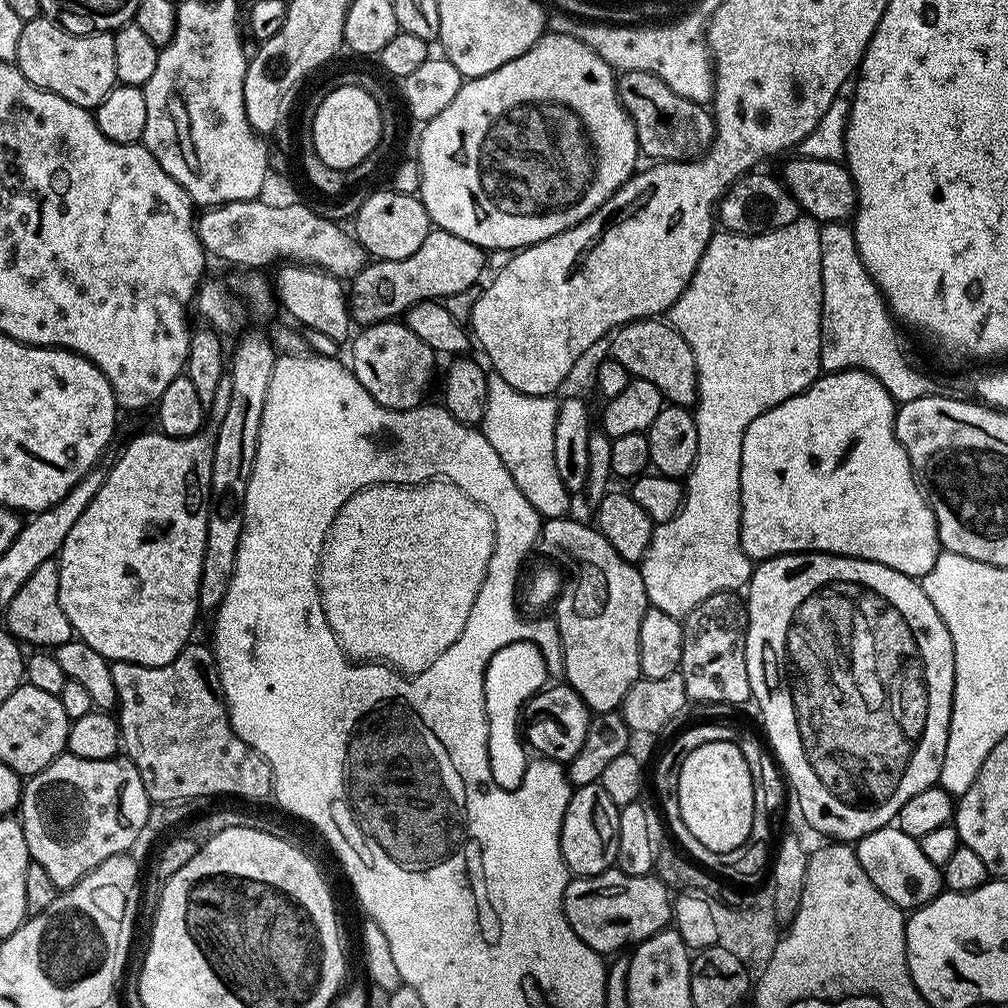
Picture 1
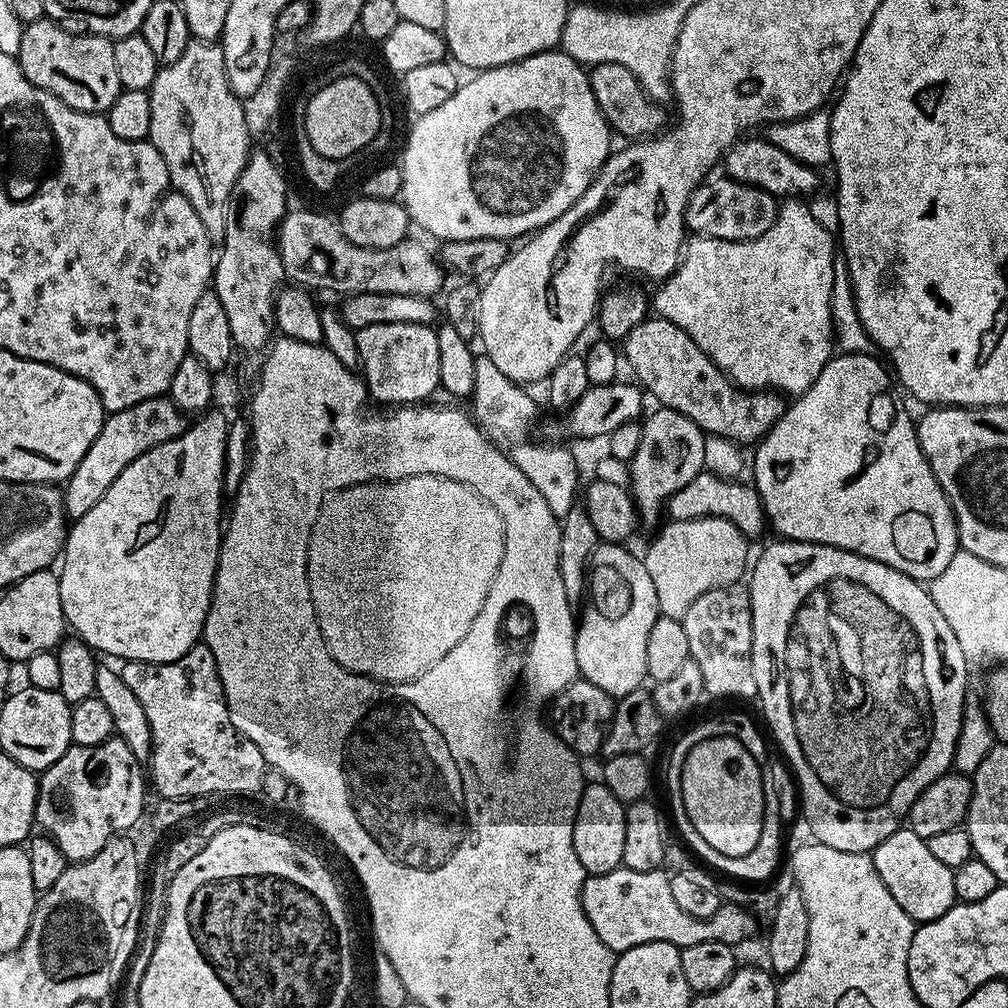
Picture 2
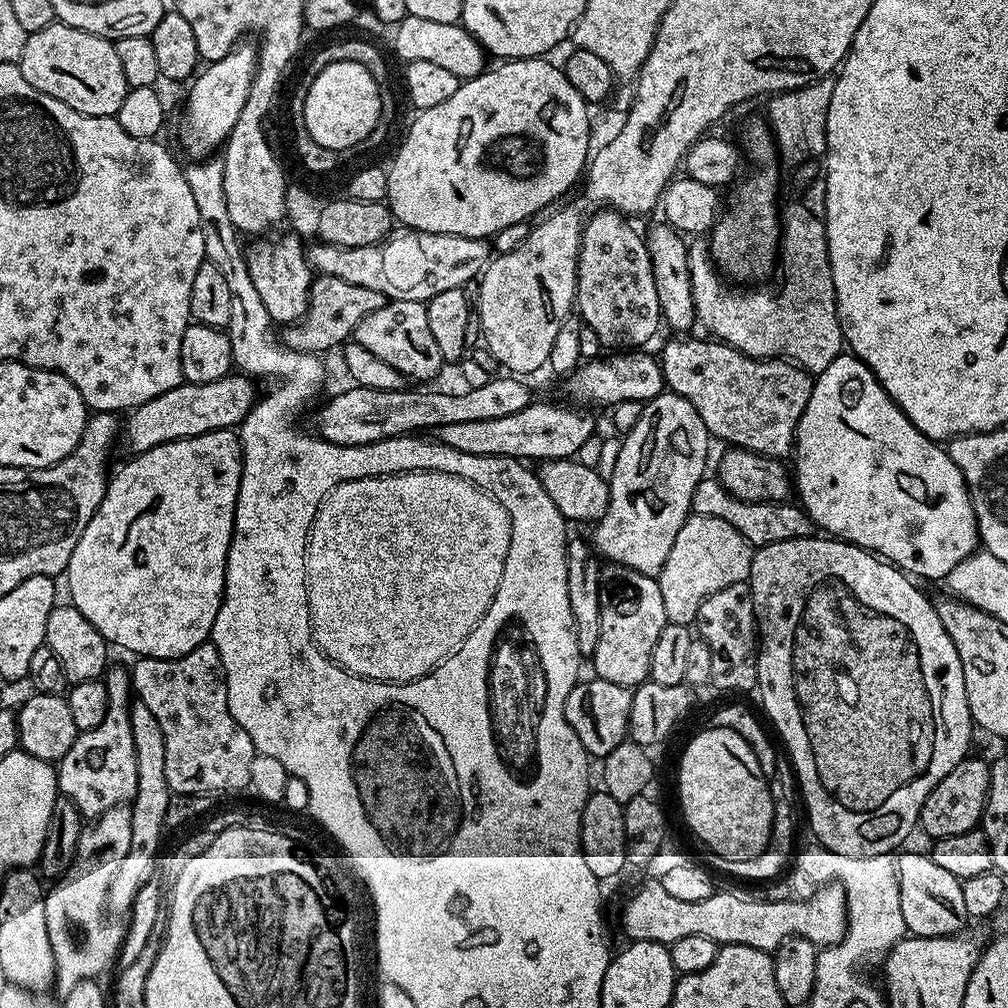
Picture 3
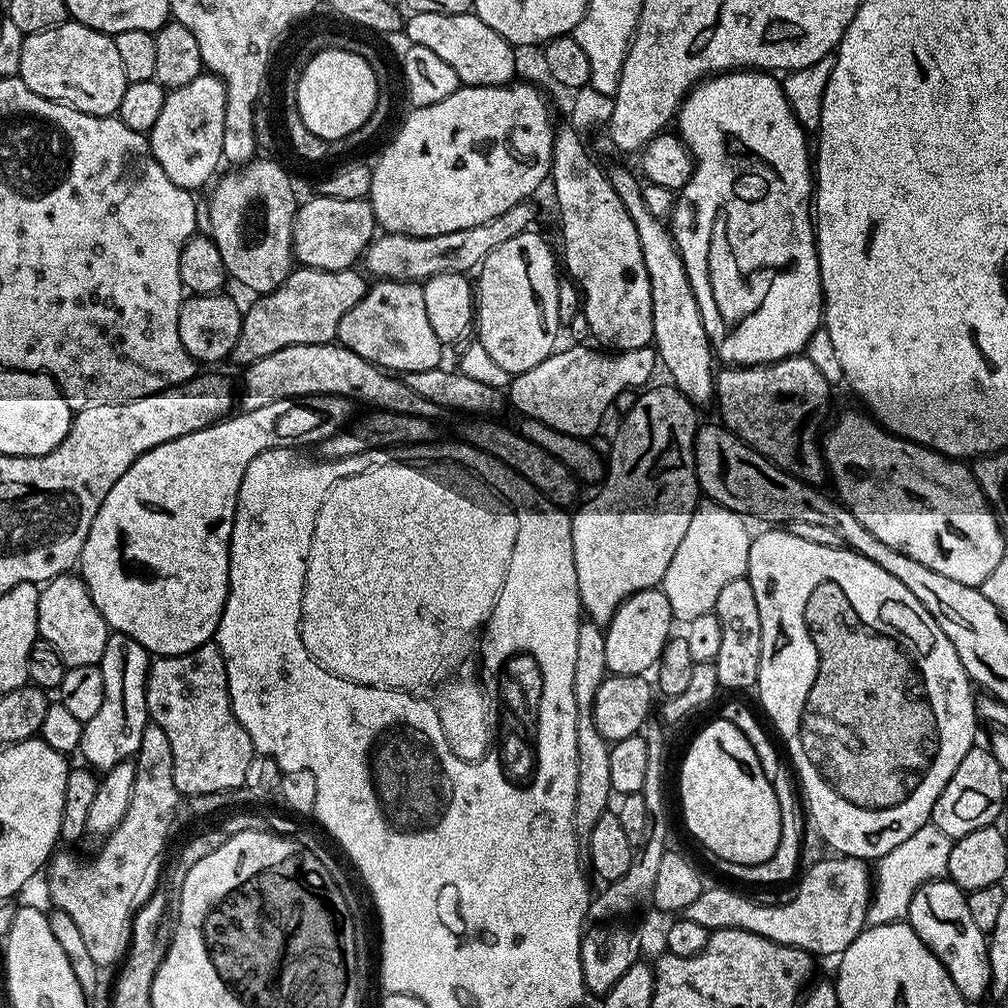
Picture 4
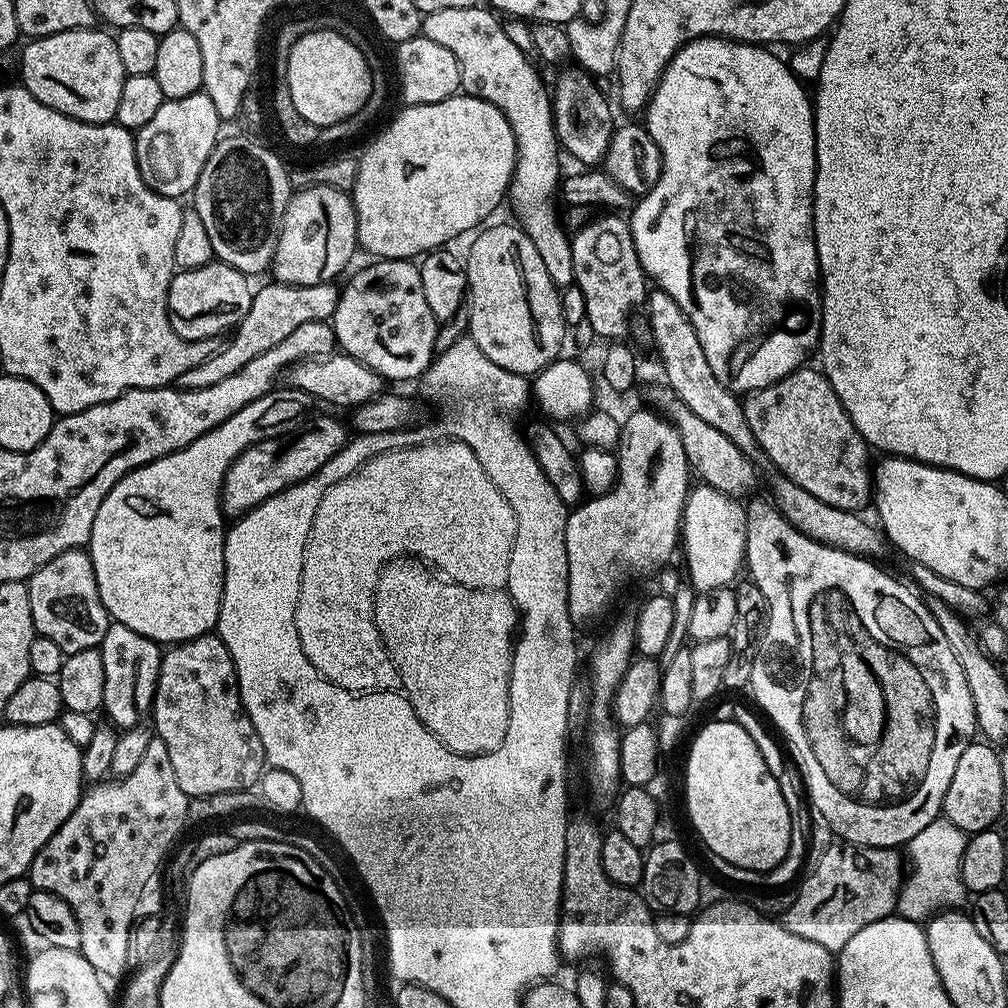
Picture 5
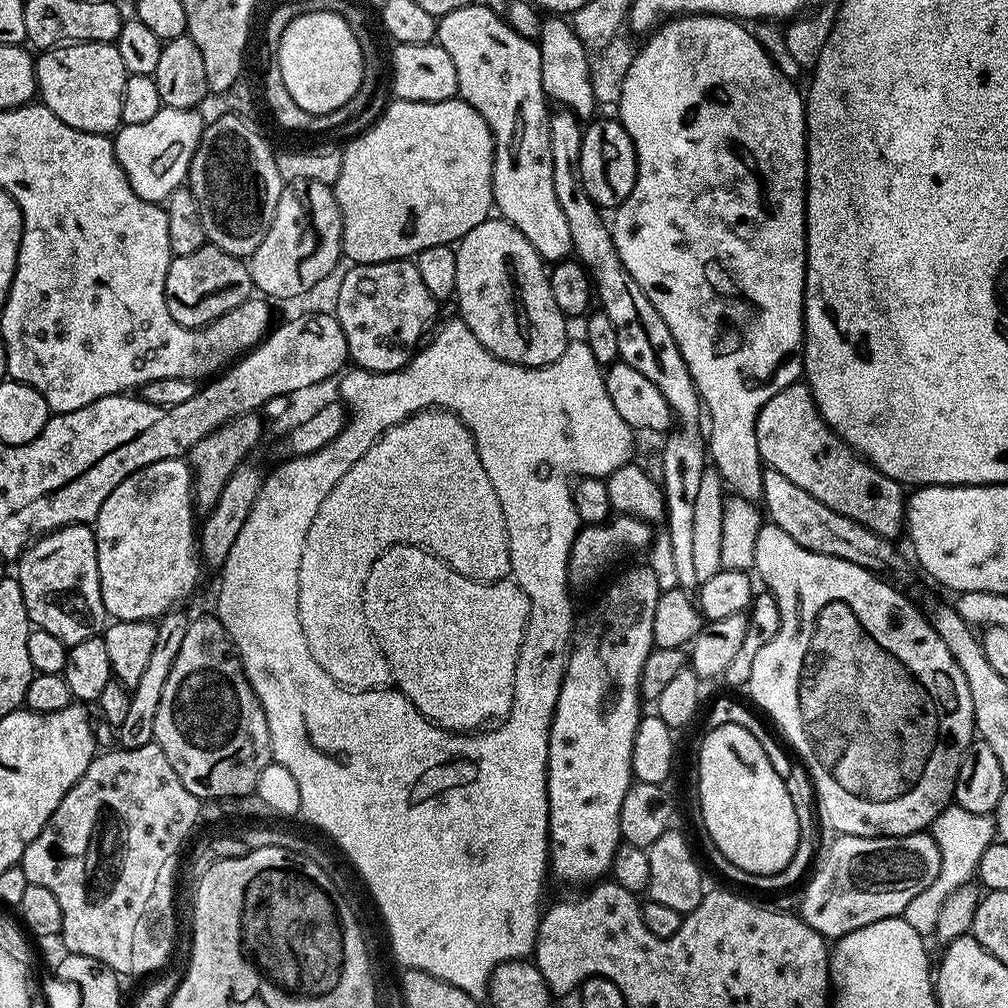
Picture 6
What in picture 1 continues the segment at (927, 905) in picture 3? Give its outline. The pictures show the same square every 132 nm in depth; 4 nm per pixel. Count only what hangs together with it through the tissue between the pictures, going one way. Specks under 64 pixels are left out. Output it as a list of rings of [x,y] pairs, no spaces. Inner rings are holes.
[[[899,826],[879,828],[855,841],[856,857],[866,870],[866,878],[878,886],[878,890],[901,910],[915,910],[928,904],[942,891],[941,865],[930,862],[922,854],[920,841],[906,834]]]

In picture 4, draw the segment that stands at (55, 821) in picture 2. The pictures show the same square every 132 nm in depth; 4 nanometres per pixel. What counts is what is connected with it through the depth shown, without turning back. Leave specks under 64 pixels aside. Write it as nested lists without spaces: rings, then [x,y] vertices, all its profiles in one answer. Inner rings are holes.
[[[112,632],[106,642],[106,650],[99,662],[102,682],[106,682],[106,695],[94,718],[83,721],[84,733],[80,739],[79,755],[84,755],[87,767],[103,774],[109,772],[118,762],[135,757],[142,746],[142,734],[150,722],[146,686],[150,654],[134,638],[121,632]]]

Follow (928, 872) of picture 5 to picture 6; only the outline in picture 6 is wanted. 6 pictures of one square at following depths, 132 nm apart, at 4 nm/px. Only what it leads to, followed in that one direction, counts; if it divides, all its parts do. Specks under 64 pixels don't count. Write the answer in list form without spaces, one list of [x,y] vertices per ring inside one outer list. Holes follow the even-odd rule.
[[[955,802],[949,803],[947,808],[943,808],[940,813],[932,820],[930,825],[930,835],[936,840],[936,845],[940,847],[940,873],[910,906],[902,914],[910,926],[921,934],[935,933],[936,923],[938,922],[938,913],[942,910],[942,902],[954,894],[963,884],[969,883],[976,875],[976,867],[982,858],[982,854],[994,842],[996,828],[992,825],[991,815],[983,816],[974,814]]]

